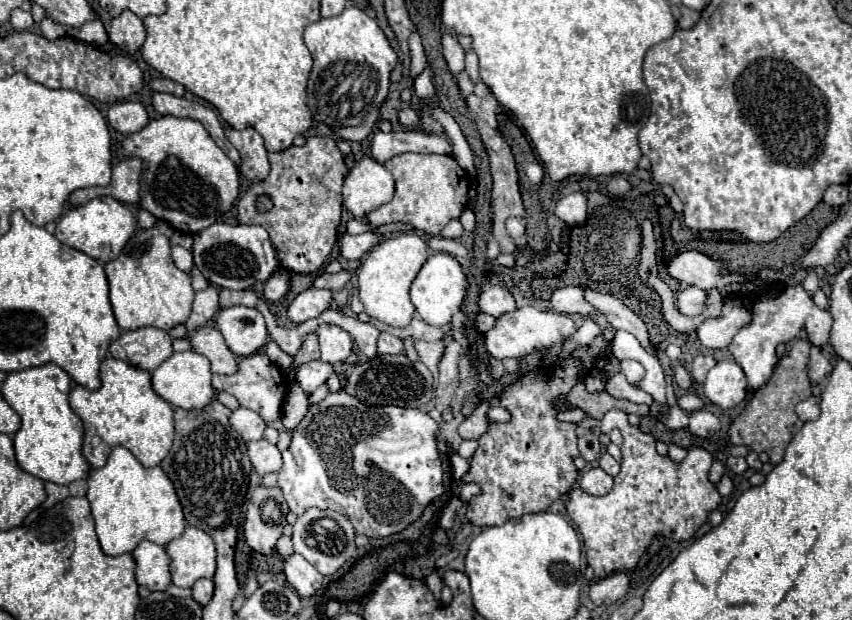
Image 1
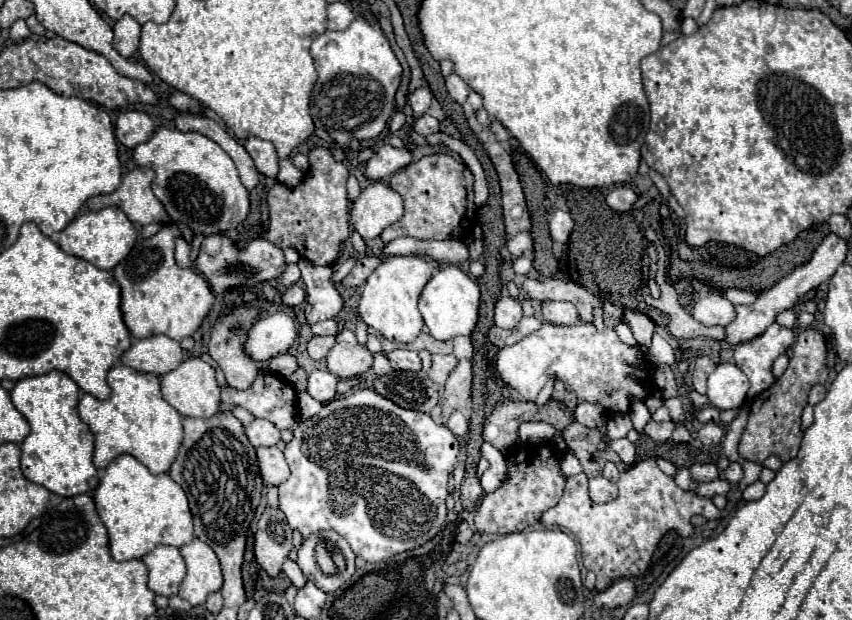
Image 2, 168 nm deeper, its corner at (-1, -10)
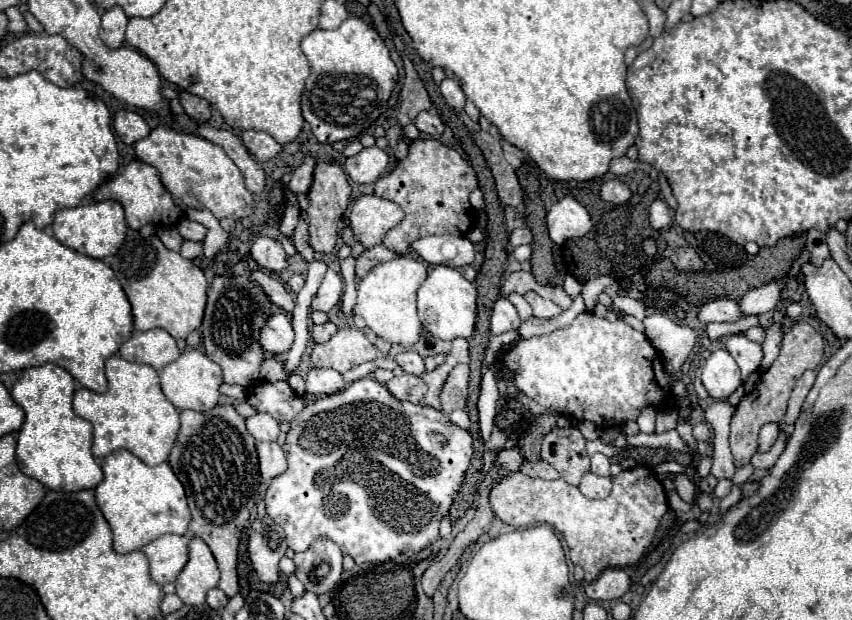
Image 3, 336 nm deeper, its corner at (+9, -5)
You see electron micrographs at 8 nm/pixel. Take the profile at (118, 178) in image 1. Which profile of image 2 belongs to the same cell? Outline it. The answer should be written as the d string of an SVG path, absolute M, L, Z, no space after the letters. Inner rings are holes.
M134 168L122 178L122 184L112 194L94 196L88 200L90 210L102 210L106 206L118 206L126 216L140 226L146 224L168 224L170 216L164 204L152 192L154 170L152 168Z

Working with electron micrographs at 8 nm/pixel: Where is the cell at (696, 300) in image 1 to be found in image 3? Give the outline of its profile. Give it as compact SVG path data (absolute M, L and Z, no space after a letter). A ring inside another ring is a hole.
M720 297L720 299L712 299L704 305L700 305L696 309L698 321L700 323L710 323L710 321L738 321L742 317L740 307L736 301L728 299L728 297Z

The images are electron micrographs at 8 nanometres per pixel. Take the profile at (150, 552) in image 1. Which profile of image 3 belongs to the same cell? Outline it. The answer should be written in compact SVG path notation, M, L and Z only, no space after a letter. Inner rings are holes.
M162 535L142 549L150 561L150 577L158 585L174 581L184 569L188 561L188 541L188 535Z

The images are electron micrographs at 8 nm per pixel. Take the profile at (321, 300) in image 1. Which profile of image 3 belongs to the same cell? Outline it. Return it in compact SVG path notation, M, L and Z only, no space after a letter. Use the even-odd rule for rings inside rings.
M328 269L326 277L324 277L324 281L322 281L322 285L320 285L318 293L316 293L316 297L312 299L312 309L328 313L340 301L342 287L344 287L342 277L338 273L334 273L332 269Z

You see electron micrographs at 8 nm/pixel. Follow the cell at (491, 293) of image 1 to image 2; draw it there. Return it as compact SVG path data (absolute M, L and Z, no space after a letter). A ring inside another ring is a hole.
M510 296L498 298L496 308L494 308L494 324L496 326L510 330L510 328L516 328L520 318L522 318L522 308L520 308L518 300L514 300Z

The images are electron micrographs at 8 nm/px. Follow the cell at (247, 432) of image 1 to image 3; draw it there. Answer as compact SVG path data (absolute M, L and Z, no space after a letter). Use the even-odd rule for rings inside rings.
M256 413L250 419L246 419L246 429L256 441L276 441L280 433L278 421L268 413Z

